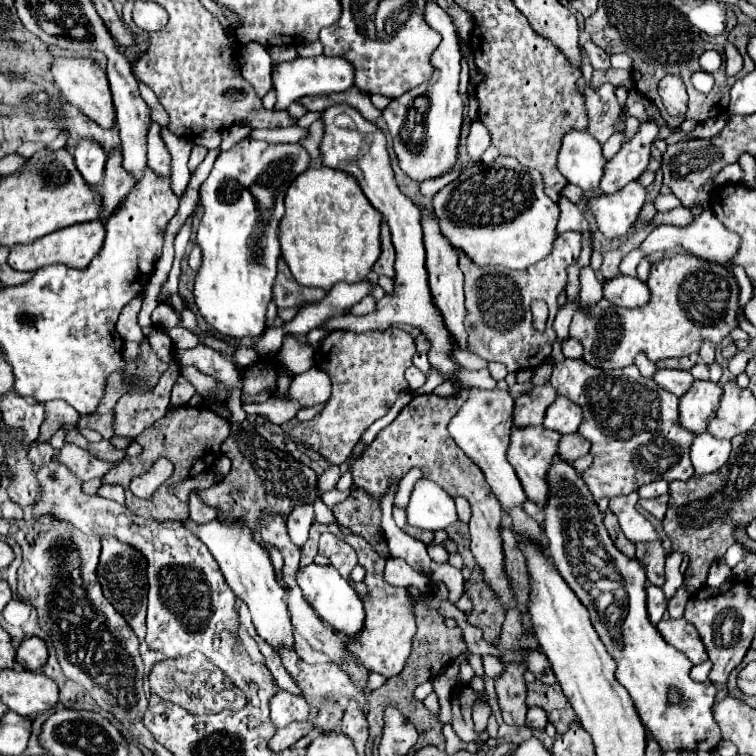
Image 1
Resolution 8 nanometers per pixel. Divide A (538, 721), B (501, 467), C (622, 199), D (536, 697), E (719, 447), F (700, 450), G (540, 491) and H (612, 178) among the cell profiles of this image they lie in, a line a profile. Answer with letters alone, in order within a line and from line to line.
A
B
C
D
E F
G
H

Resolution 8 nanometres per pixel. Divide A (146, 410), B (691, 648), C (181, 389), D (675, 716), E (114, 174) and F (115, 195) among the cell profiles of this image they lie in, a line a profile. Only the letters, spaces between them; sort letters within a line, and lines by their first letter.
A
B
C
D
E F

